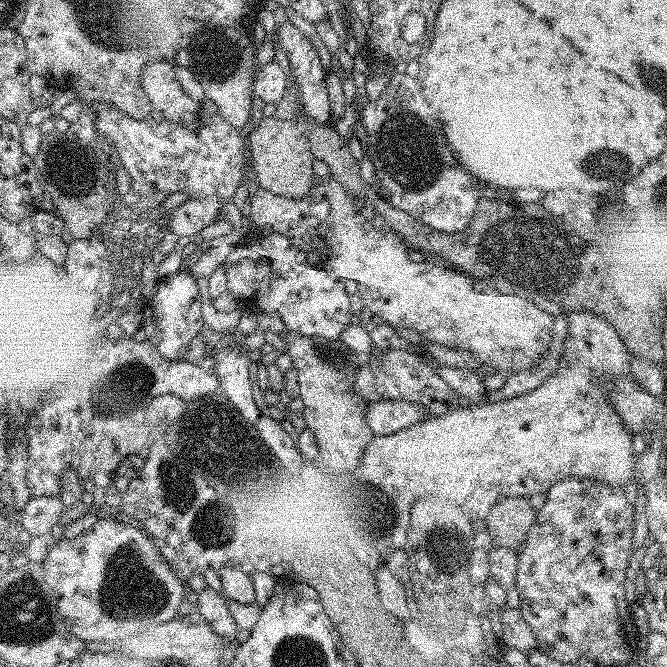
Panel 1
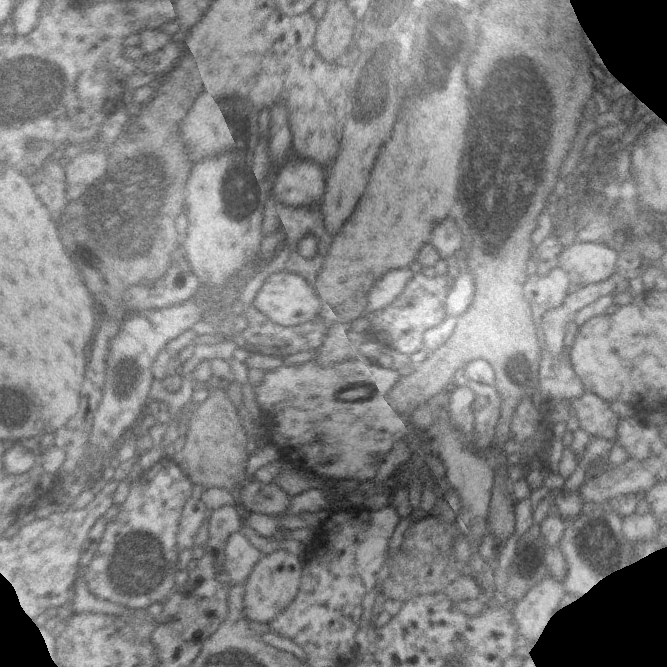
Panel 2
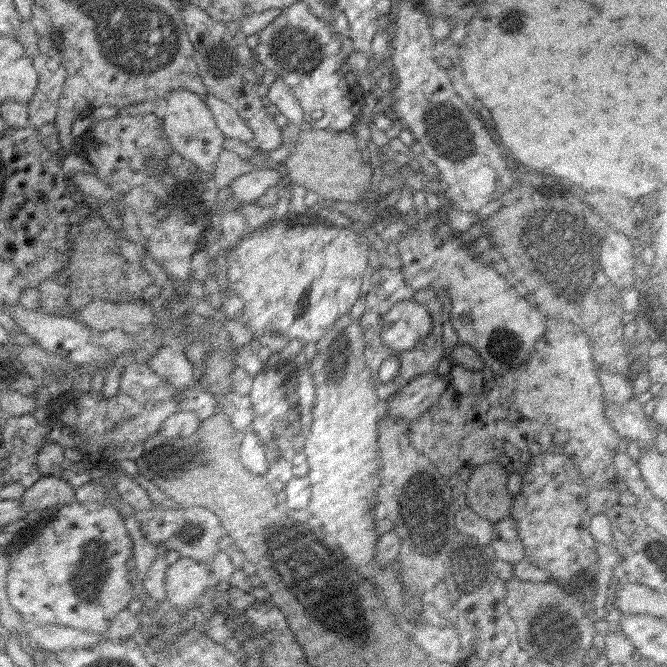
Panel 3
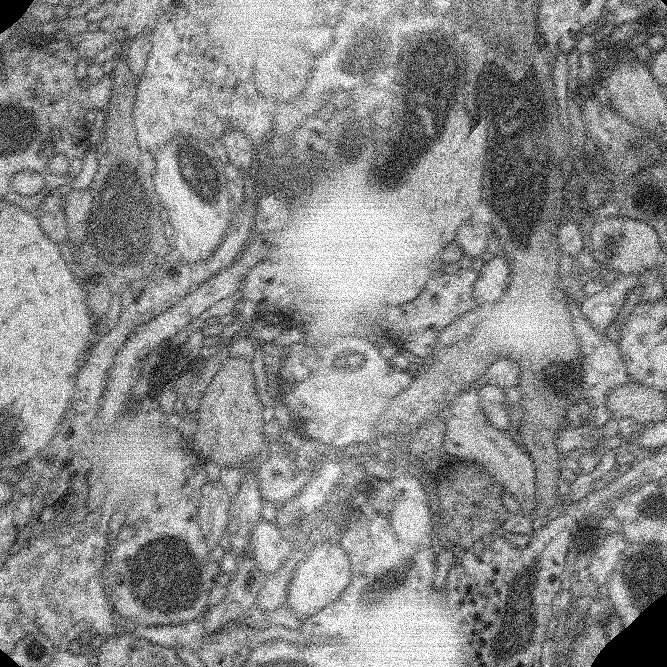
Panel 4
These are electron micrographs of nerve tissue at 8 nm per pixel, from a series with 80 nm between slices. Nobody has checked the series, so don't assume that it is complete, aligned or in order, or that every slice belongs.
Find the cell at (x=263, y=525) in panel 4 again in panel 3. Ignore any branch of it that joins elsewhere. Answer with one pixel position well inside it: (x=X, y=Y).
(x=227, y=118)

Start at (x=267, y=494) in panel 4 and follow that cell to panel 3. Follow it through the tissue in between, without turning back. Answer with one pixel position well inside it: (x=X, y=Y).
(x=250, y=187)

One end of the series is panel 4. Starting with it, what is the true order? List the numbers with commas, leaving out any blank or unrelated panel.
4, 2, 3, 1

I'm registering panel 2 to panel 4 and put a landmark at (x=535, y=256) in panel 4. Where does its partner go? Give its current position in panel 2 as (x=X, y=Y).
(x=499, y=264)

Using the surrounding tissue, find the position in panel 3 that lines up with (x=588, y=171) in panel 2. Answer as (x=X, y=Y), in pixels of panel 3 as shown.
(x=265, y=627)

